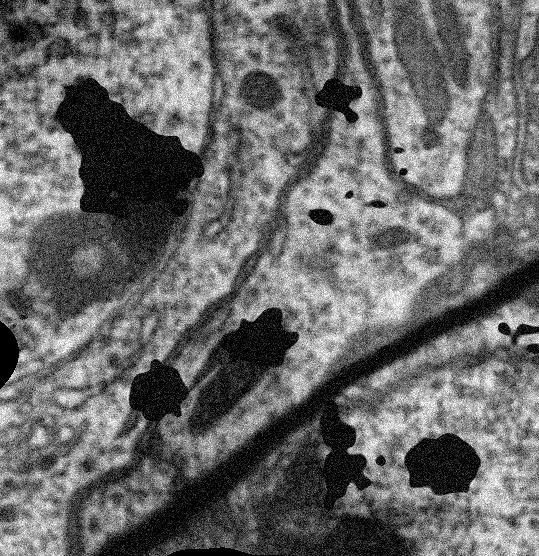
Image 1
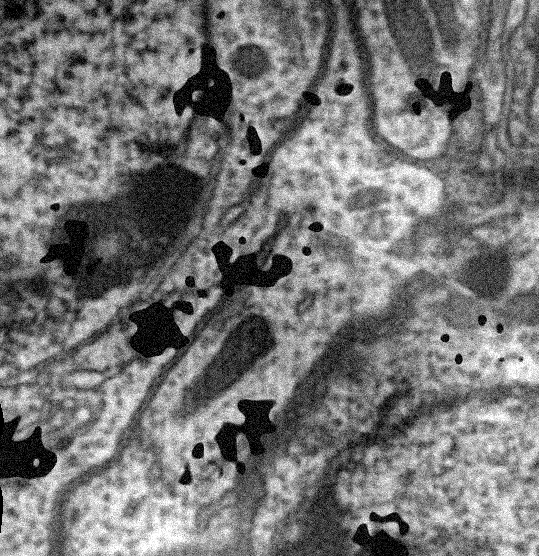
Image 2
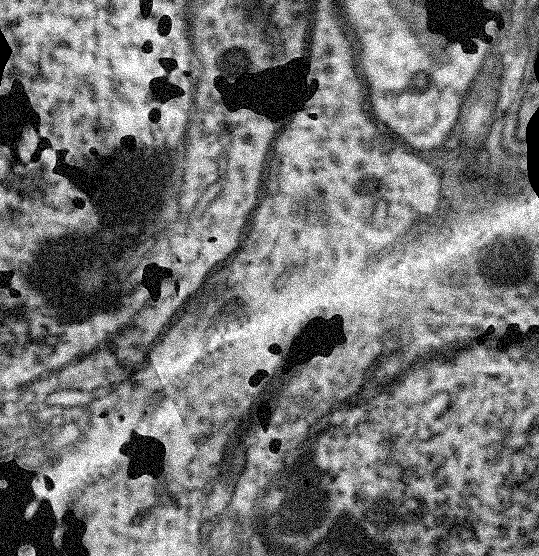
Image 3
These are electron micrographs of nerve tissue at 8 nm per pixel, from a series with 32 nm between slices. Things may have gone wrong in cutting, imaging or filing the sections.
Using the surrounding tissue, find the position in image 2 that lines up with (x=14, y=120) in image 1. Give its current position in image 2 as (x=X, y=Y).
(x=42, y=115)

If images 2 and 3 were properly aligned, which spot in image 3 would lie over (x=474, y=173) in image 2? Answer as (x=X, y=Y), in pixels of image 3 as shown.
(x=469, y=176)

